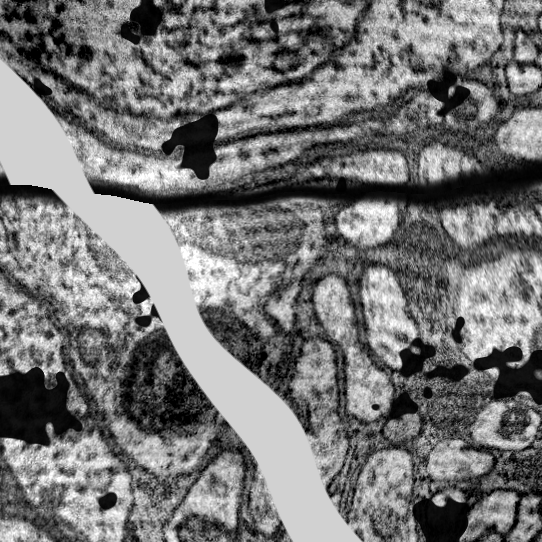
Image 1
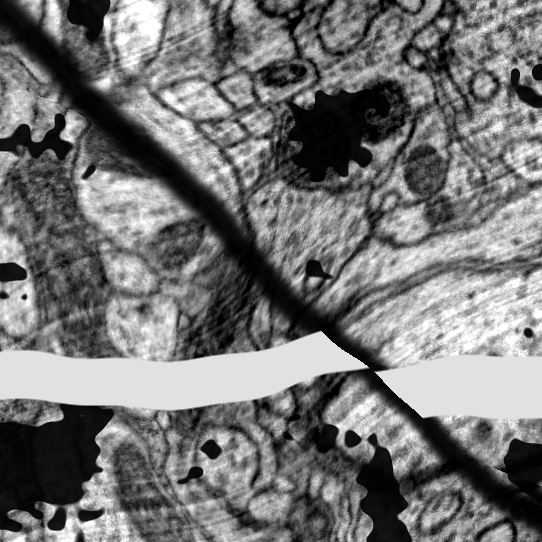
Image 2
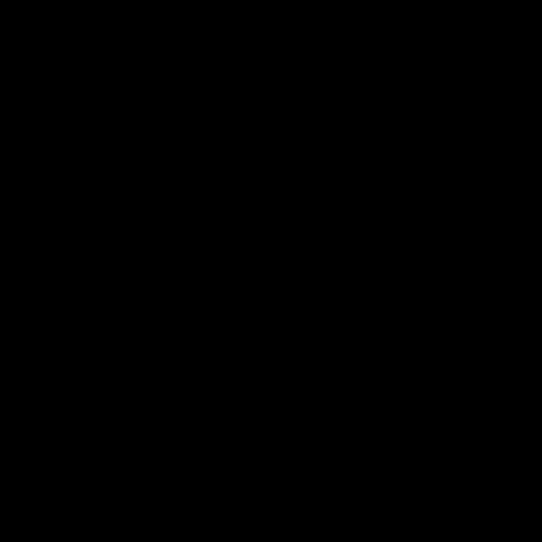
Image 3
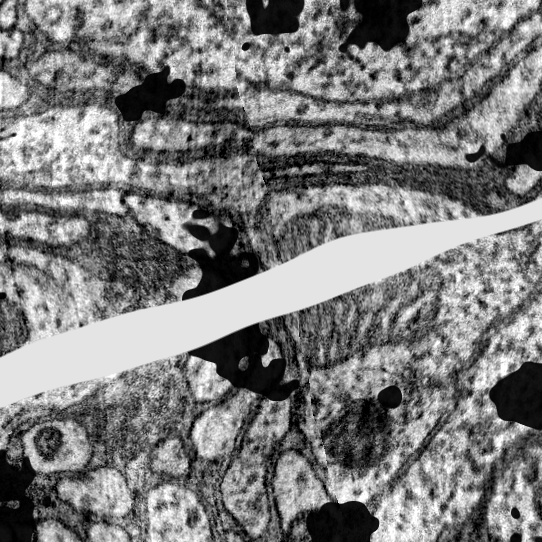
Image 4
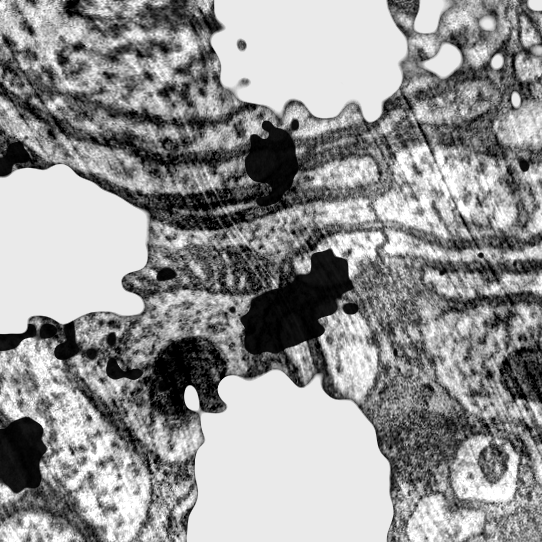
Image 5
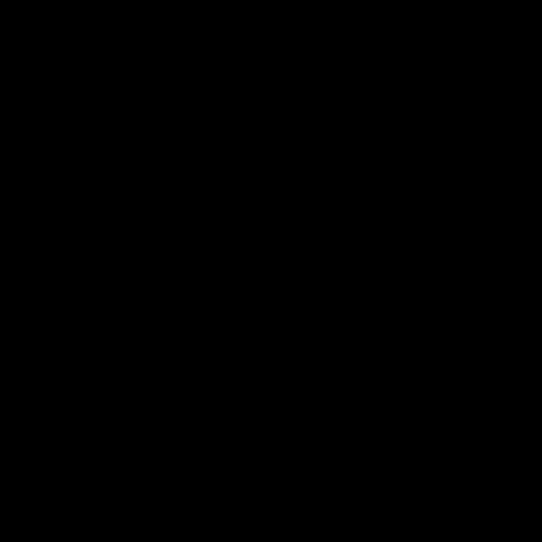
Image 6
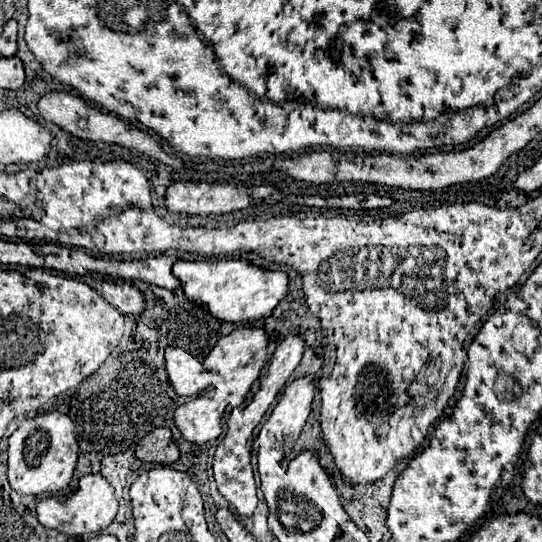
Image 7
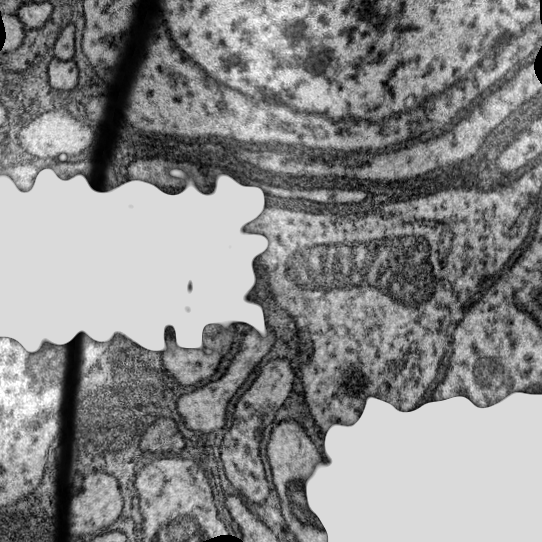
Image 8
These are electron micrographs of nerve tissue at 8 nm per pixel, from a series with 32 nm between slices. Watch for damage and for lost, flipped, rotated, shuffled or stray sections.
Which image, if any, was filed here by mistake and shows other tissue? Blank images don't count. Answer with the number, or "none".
2

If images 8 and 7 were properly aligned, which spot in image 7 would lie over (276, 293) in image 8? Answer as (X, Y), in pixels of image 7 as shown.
(311, 298)

